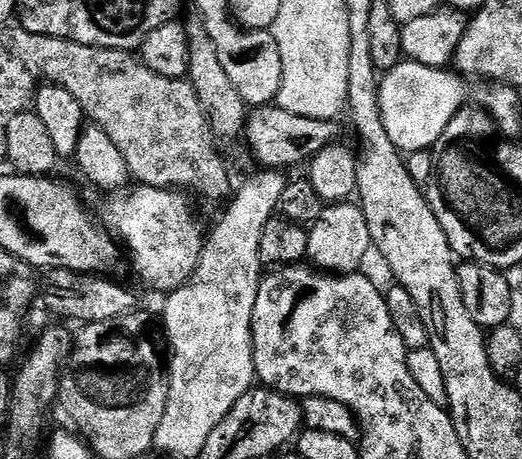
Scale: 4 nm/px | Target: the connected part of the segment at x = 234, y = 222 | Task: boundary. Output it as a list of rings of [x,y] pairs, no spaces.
[[[263,168],[259,171],[261,171],[260,174],[253,175],[240,190],[238,187],[234,191],[233,197],[226,203],[225,209],[227,211],[224,212],[223,219],[216,224],[215,231],[212,234],[210,232],[206,235],[196,270],[183,286],[177,287],[166,295],[165,300],[167,300],[167,303],[163,306],[163,326],[167,329],[167,342],[171,345],[169,360],[175,364],[175,378],[172,378],[169,374],[167,376],[167,397],[171,402],[203,402],[203,406],[199,406],[199,426],[203,426],[203,439],[205,440],[225,420],[226,414],[237,404],[237,400],[245,396],[247,391],[252,389],[257,382],[255,377],[255,361],[253,360],[253,344],[251,343],[251,325],[253,324],[253,304],[257,304],[257,292],[259,291],[259,283],[261,281],[261,263],[259,261],[261,232],[265,228],[265,224],[269,224],[269,220],[276,217],[279,201],[281,200],[281,192],[285,192],[289,181],[288,175],[280,172],[278,169]]]

